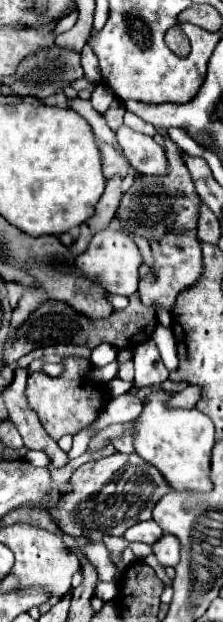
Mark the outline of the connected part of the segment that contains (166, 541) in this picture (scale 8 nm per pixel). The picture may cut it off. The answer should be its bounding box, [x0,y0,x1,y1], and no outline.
[153,535,179,567]

